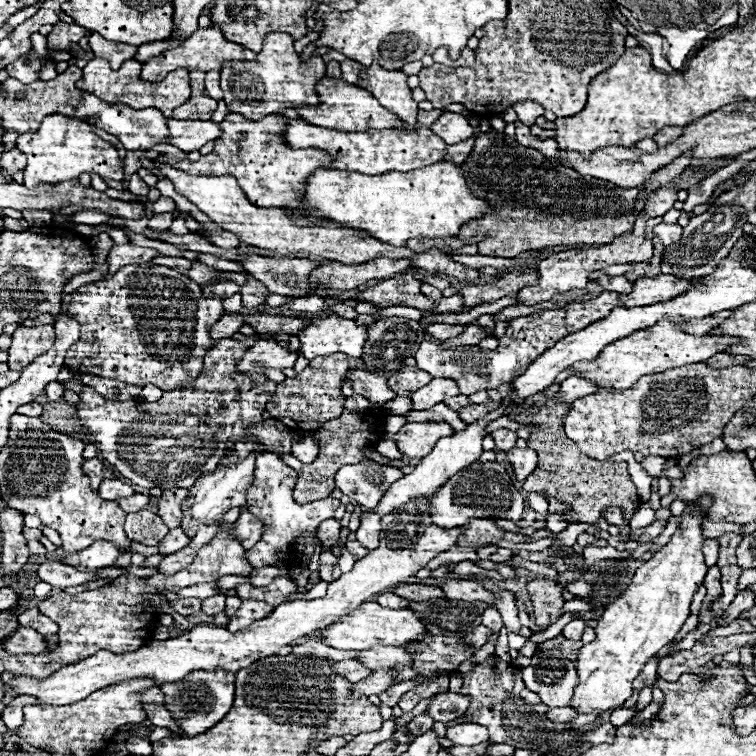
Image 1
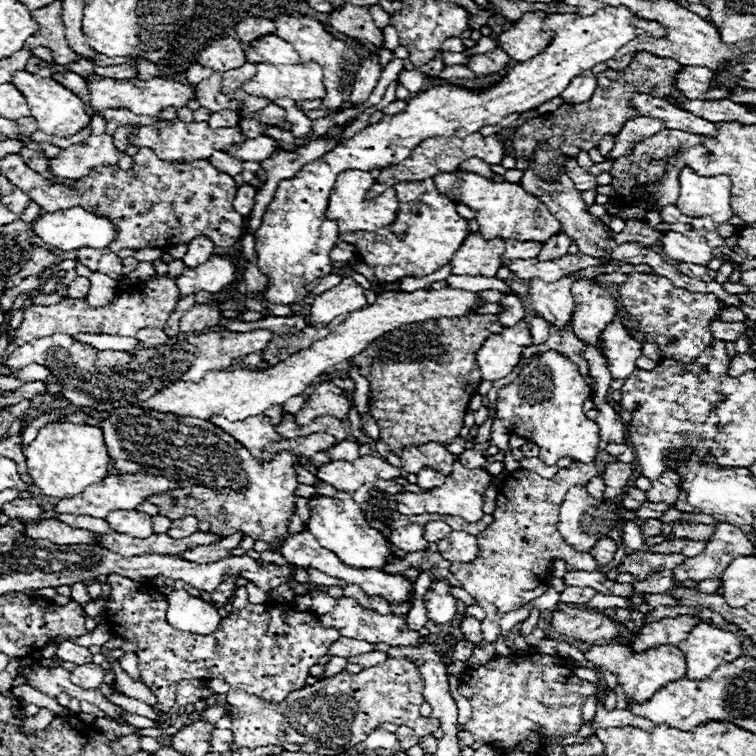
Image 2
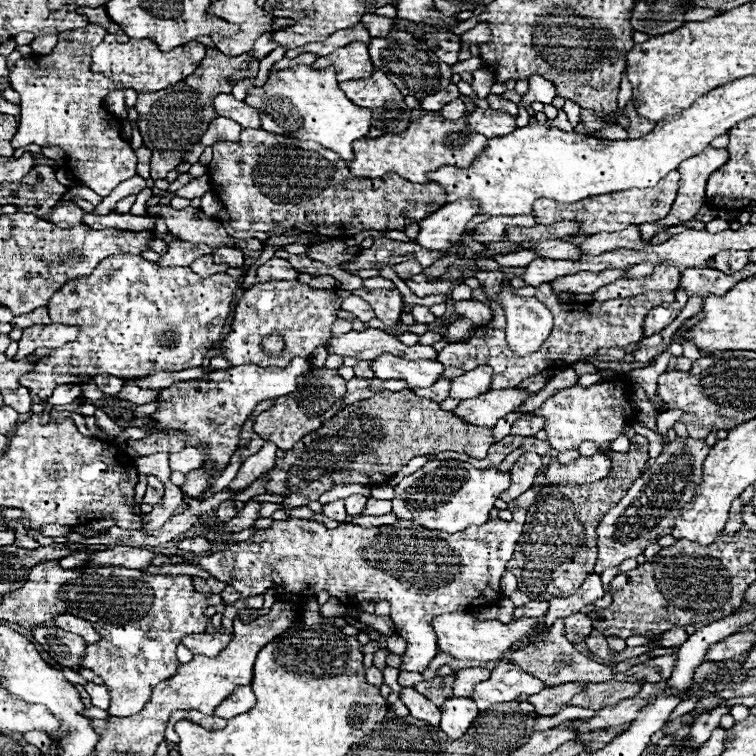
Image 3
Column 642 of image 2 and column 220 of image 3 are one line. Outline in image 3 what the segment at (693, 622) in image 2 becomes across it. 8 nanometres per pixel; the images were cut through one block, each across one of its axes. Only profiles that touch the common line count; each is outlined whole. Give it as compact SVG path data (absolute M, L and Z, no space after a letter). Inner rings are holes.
M218 628L216 632L212 634L200 634L200 636L186 636L184 638L184 646L188 650L192 650L194 654L202 654L202 656L208 656L208 658L214 658L218 656L224 646L228 646L228 642L232 640L232 632L226 632L224 628Z

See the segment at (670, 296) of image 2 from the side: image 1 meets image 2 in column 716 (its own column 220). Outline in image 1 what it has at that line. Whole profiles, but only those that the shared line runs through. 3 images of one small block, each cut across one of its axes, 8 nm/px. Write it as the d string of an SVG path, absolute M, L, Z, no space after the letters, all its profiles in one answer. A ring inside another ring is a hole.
M132 264L120 268L110 280L80 286L72 296L68 310L72 318L80 322L82 330L80 340L70 346L64 366L80 374L94 374L134 386L154 384L162 390L174 390L178 384L192 384L202 370L206 350L214 346L210 340L210 328L220 320L224 308L222 298L204 298L200 286L188 286L190 282L190 278L166 266Z

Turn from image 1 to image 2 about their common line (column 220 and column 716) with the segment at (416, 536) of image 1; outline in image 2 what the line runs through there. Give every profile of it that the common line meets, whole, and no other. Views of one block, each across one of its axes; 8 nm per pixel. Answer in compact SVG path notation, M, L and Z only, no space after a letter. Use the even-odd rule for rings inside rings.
M698 624L694 632L678 648L686 654L686 678L688 680L702 680L710 676L720 664L732 662L742 656L740 640L726 630L720 630L712 624Z

